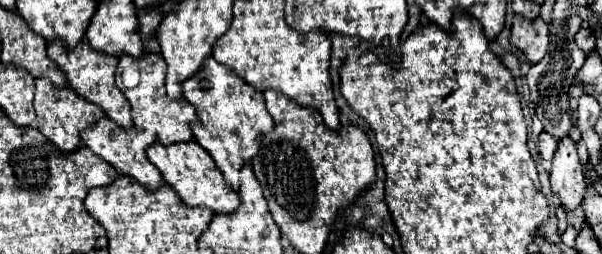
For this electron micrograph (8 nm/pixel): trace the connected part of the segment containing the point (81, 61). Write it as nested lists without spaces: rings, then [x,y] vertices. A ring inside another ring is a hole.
[[[55,39],[53,43],[49,43],[47,47],[49,57],[65,71],[69,85],[87,101],[99,105],[101,109],[105,109],[107,115],[111,115],[111,119],[121,125],[123,129],[133,127],[133,119],[131,119],[131,105],[125,99],[125,95],[119,91],[119,87],[115,85],[115,69],[117,69],[117,57],[115,55],[103,55],[101,51],[95,51],[93,47],[89,47],[87,41],[79,43],[79,47],[65,47],[61,39]]]

